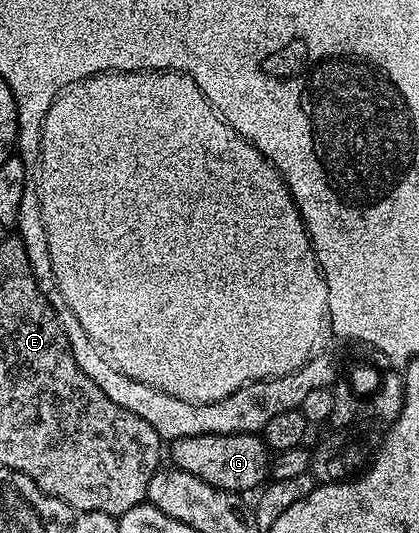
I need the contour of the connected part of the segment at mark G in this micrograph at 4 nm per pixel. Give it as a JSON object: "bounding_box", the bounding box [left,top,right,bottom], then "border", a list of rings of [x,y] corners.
{"bounding_box":[170,434,272,492],"border":[[[258,434],[198,435],[170,440],[170,462],[222,491],[254,492],[268,482],[272,456]]]}

